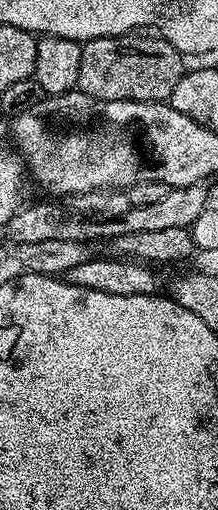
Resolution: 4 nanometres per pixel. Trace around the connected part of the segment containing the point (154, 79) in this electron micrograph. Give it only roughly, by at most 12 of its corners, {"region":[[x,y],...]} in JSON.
{"region":[[84,40],[76,90],[101,103],[172,100],[187,70],[162,42]]}

